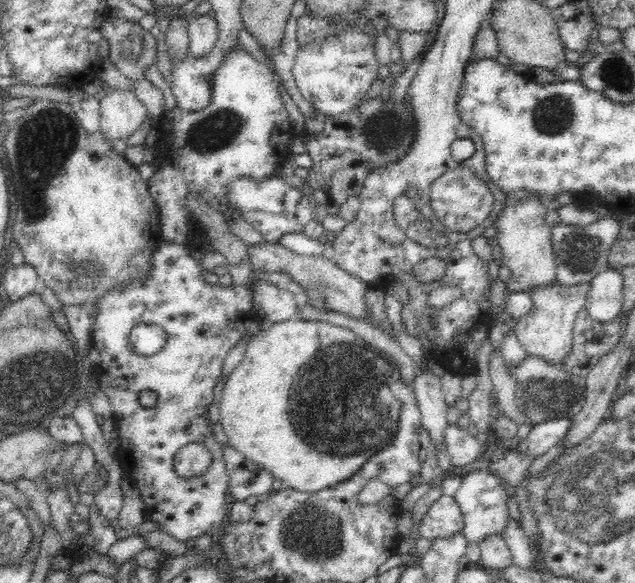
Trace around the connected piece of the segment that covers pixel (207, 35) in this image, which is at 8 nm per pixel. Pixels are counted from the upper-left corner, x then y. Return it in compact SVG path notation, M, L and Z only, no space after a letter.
M187 16L187 21L189 55L195 58L207 56L217 41L219 24L210 16Z

